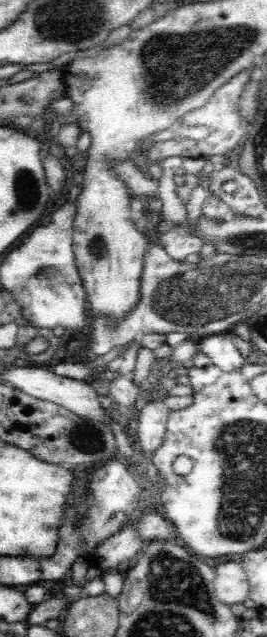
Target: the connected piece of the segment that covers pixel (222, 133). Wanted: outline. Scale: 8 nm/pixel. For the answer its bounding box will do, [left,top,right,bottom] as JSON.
[147,71,249,164]

